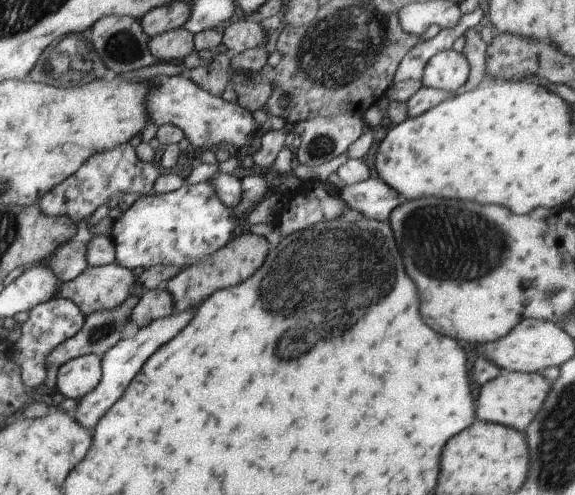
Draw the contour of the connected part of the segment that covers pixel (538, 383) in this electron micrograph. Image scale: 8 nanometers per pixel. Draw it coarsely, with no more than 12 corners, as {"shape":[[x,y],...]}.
{"shape":[[503,369],[481,386],[477,419],[524,433],[552,382]]}

